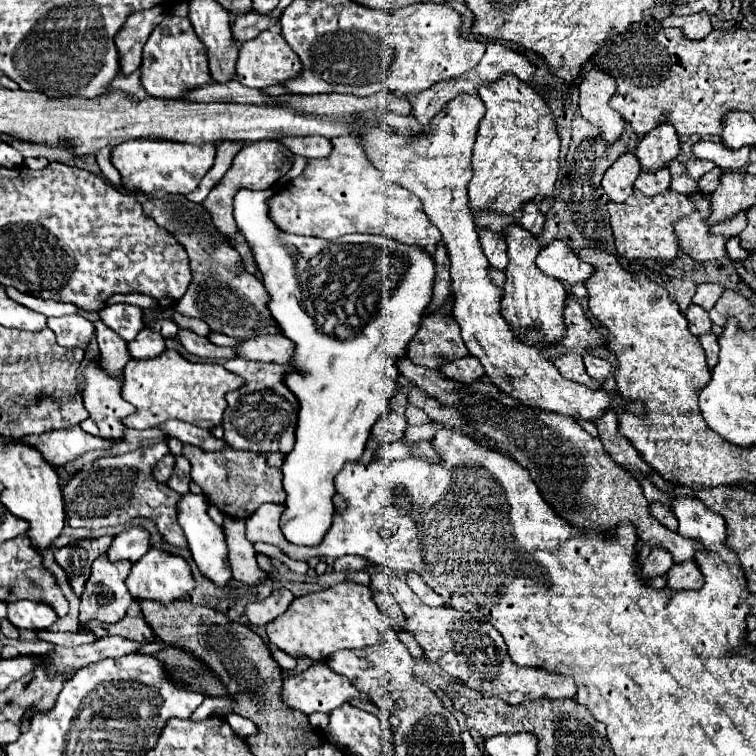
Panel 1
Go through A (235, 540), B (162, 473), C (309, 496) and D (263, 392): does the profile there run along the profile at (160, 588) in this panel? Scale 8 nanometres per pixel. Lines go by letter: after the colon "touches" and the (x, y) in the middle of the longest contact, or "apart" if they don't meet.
A: apart
B: apart
C: apart
D: apart

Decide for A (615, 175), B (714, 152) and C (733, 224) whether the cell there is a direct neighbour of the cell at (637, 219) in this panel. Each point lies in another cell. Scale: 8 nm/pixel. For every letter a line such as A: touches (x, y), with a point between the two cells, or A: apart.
A: touches (623, 200)
B: apart
C: apart

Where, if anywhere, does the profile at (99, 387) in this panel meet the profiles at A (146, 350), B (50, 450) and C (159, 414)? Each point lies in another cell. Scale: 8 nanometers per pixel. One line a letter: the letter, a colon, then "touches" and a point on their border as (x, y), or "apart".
A: apart
B: touches (96, 435)
C: touches (128, 402)

